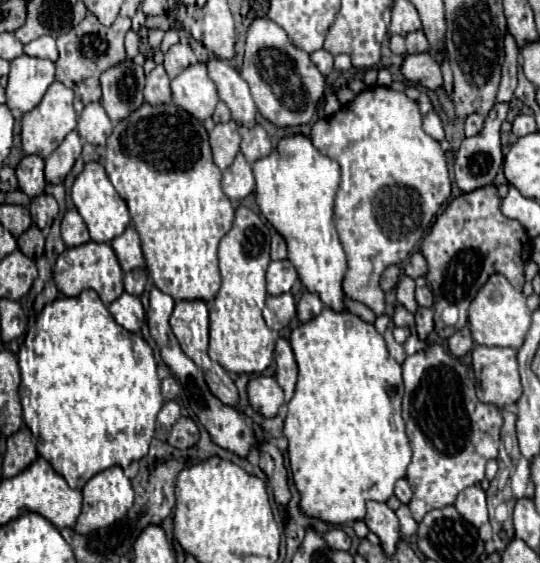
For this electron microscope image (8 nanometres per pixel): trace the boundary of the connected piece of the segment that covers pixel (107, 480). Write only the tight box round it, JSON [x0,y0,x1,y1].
[74,467,134,533]

